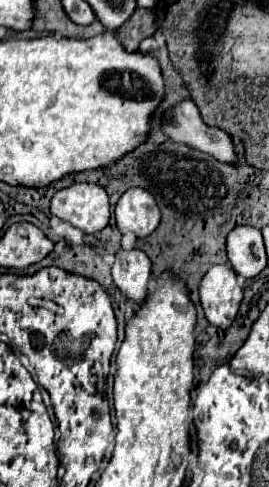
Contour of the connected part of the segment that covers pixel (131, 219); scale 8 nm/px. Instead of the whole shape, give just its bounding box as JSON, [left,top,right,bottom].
[115,187,161,237]

